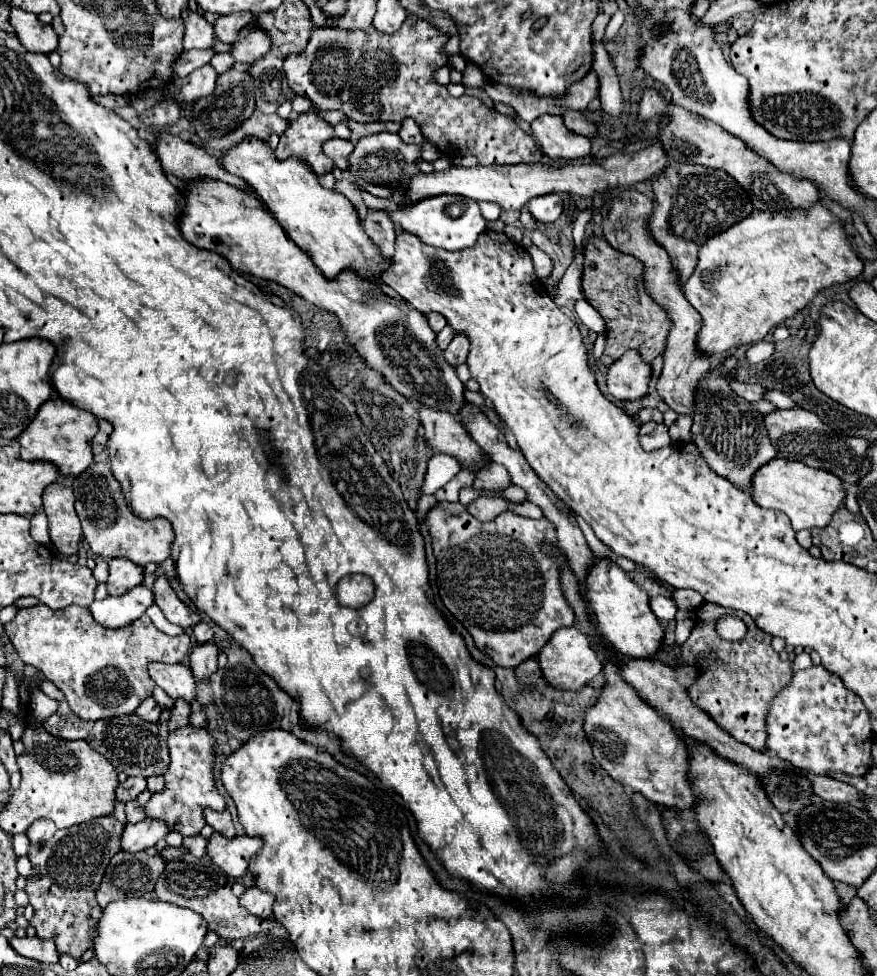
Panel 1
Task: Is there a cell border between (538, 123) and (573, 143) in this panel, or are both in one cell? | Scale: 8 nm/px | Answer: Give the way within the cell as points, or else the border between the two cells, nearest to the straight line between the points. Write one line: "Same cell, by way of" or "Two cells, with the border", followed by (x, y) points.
Same cell, by way of (554, 134)

